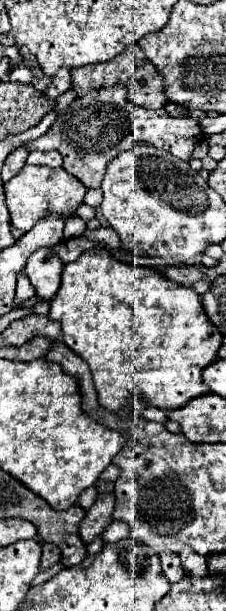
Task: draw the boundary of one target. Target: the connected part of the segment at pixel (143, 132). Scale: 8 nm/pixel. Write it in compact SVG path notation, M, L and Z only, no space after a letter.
M109 86L109 88L103 88L103 90L89 90L87 94L79 96L71 106L67 106L65 110L59 112L55 124L49 128L47 134L43 134L37 140L25 142L23 146L29 152L31 150L57 150L57 152L61 152L61 156L63 156L63 168L69 174L73 174L77 180L81 180L87 188L99 188L109 160L115 158L123 150L131 150L139 142L159 146L159 148L171 152L173 156L177 156L181 160L191 160L193 148L203 138L205 138L205 134L203 134L197 118L191 118L191 116L187 116L187 118L173 118L163 108L159 108L159 110L147 110L143 106L135 106L127 98L127 86Z

